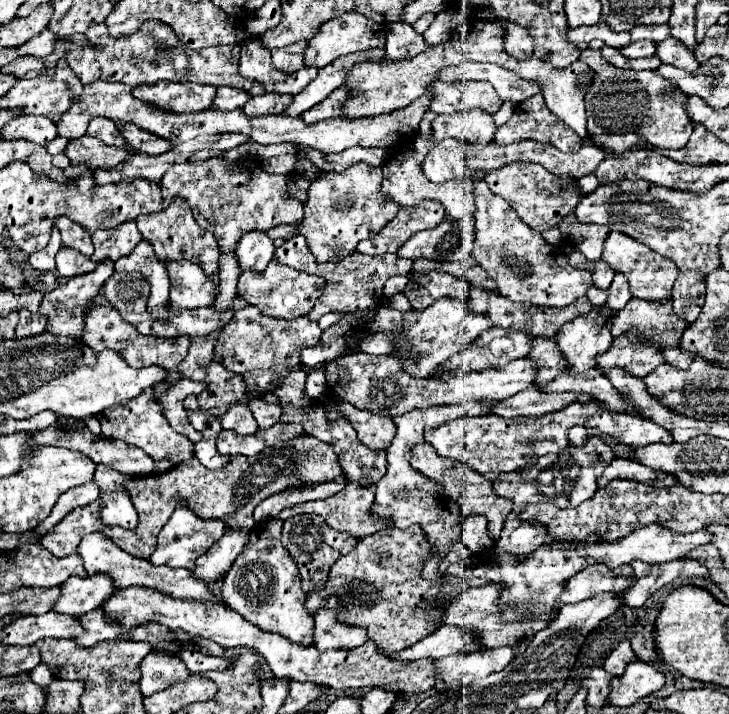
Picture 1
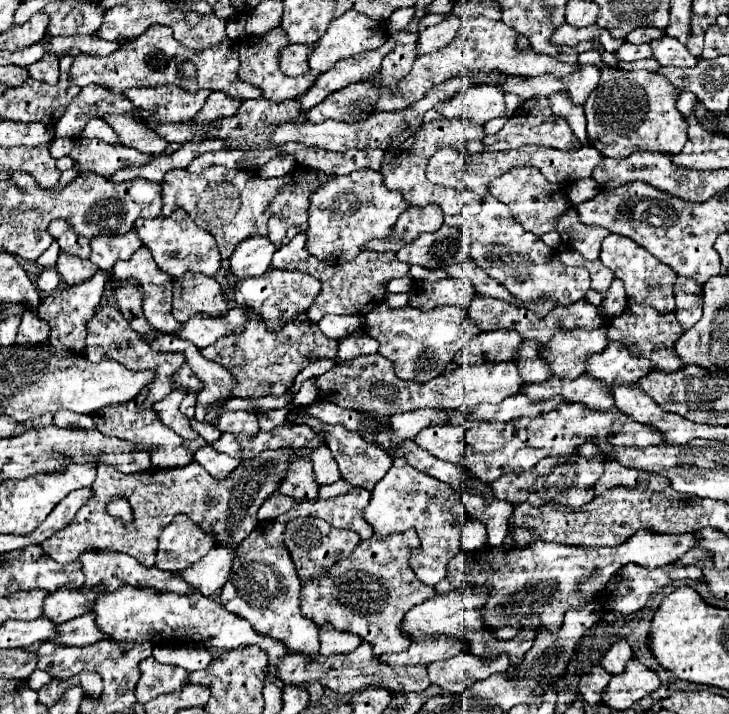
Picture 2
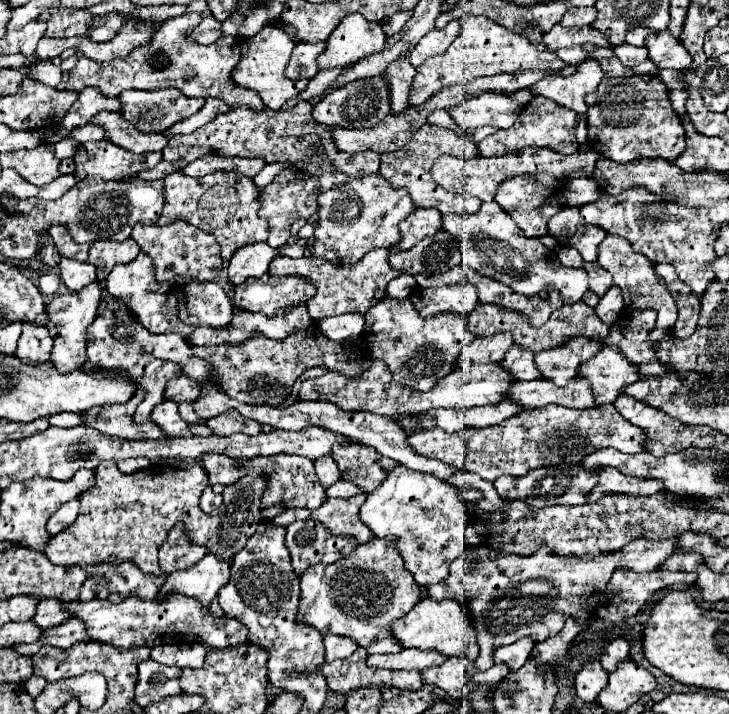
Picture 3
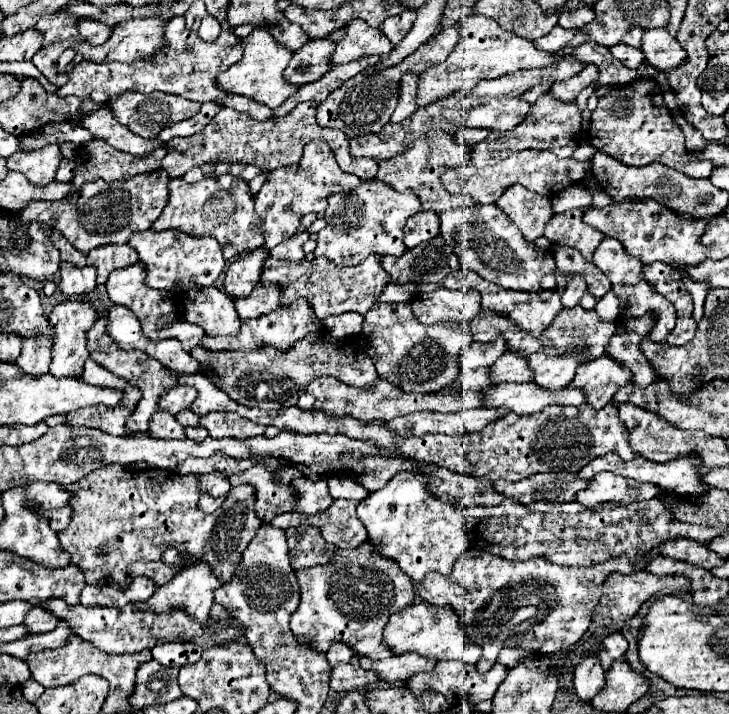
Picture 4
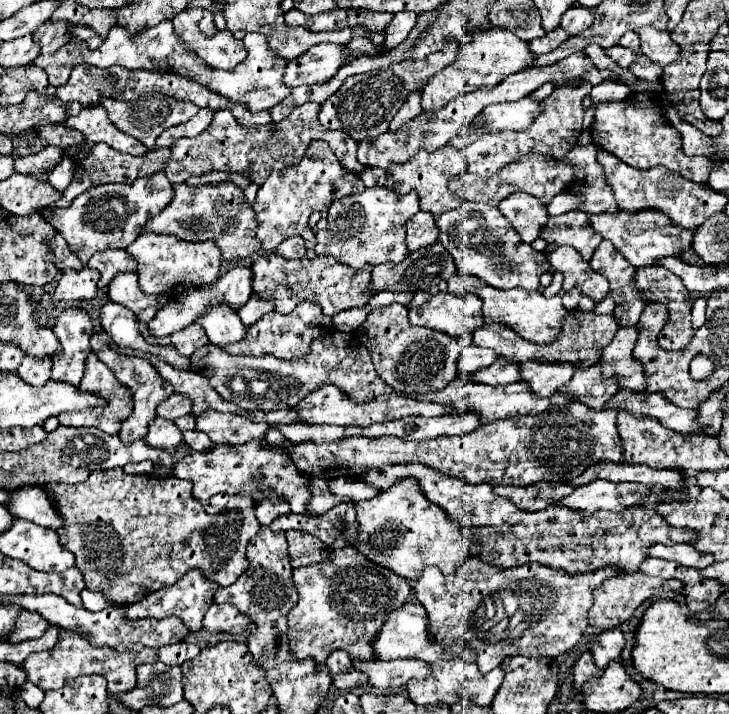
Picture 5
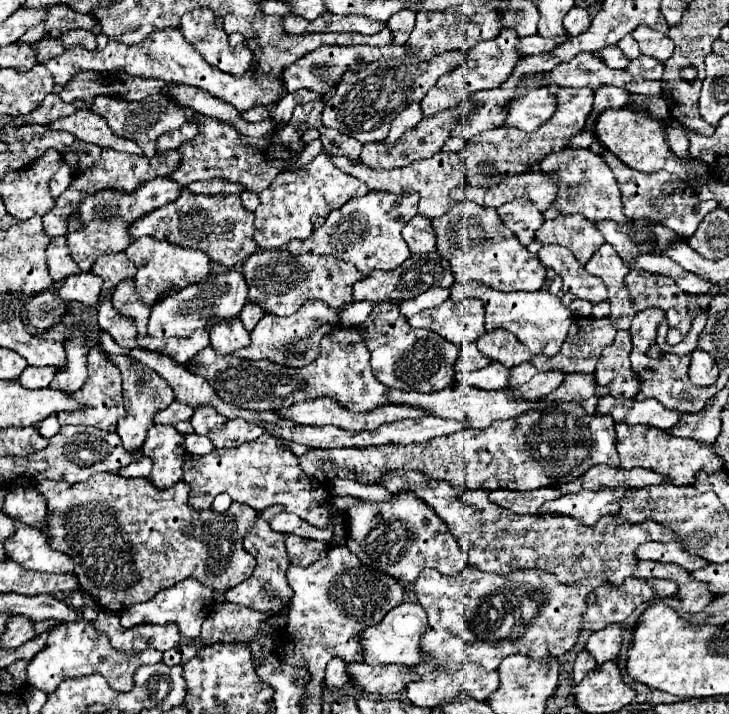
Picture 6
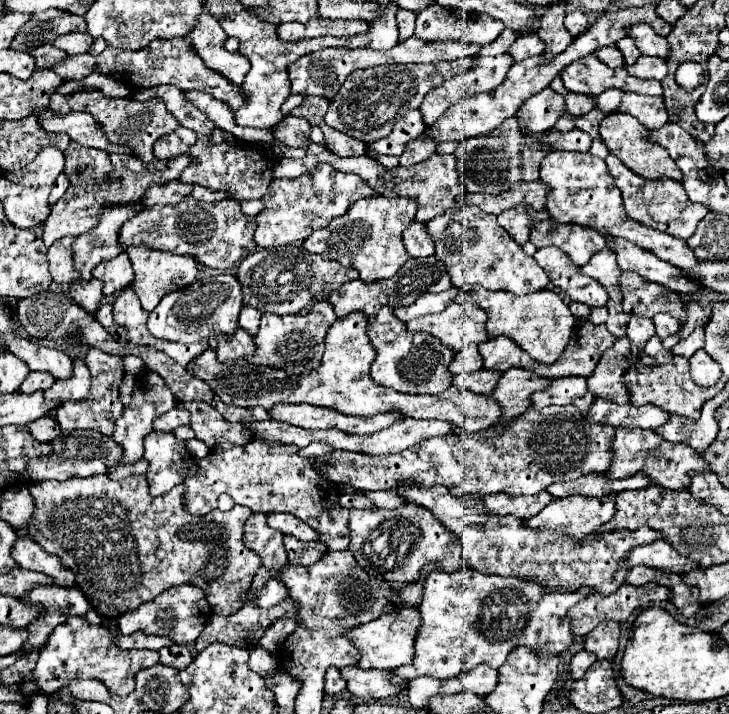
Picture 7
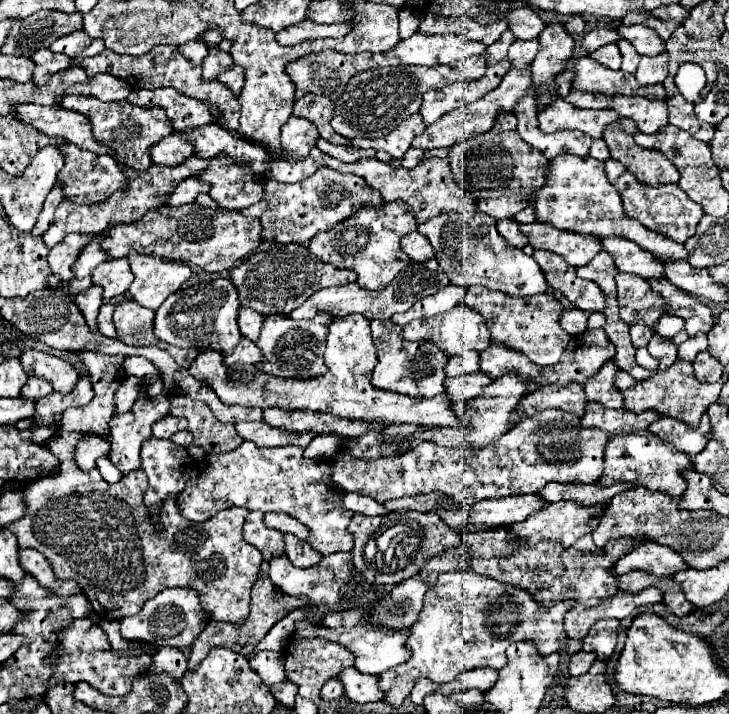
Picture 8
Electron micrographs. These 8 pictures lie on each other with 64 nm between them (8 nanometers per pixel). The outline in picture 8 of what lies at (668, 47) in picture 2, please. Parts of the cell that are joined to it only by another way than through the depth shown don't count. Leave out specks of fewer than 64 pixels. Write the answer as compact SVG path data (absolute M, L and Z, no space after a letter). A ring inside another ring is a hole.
M616 24L616 32L620 38L628 40L634 46L634 50L642 56L658 56L666 48L666 44L658 38L658 34L644 24L640 24L640 26Z

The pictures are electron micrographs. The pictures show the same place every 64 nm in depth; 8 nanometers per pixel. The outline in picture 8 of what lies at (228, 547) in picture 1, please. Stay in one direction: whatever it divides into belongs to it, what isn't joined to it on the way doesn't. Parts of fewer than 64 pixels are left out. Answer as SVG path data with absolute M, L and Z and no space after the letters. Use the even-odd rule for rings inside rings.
M168 588L154 598L150 598L144 608L136 616L128 616L120 620L122 624L122 638L124 640L138 640L138 642L148 642L156 644L158 648L162 646L172 646L172 648L188 648L196 636L204 630L208 624L208 616L200 608L200 600L194 590L190 588Z

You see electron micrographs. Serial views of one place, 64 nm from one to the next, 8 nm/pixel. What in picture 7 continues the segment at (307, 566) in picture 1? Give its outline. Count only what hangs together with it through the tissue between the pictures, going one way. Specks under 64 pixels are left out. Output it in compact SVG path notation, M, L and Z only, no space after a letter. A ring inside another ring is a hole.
M284 536L284 546L288 552L290 564L300 564L300 566L312 566L324 556L324 544L320 542L302 542L296 540L294 536Z

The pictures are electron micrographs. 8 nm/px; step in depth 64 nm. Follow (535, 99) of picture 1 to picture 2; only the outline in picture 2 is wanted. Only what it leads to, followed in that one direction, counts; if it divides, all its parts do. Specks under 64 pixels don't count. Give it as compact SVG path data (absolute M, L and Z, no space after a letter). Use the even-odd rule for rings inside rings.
M536 96L526 100L516 114L512 116L512 120L508 120L504 124L504 128L492 136L484 138L484 150L486 152L506 152L506 150L516 150L524 144L536 144L536 146L548 146L548 148L556 148L556 150L576 150L580 148L580 142L576 140L572 128L568 126L568 122L562 116L556 116L550 110L550 102L548 98Z

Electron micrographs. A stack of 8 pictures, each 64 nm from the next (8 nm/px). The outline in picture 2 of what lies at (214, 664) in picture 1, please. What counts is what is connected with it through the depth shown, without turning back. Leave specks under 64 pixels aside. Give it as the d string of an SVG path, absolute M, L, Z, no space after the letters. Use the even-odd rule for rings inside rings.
M154 646L152 658L162 664L176 664L192 670L204 670L210 664L212 654L204 646L182 646L182 648L168 648L168 646Z

